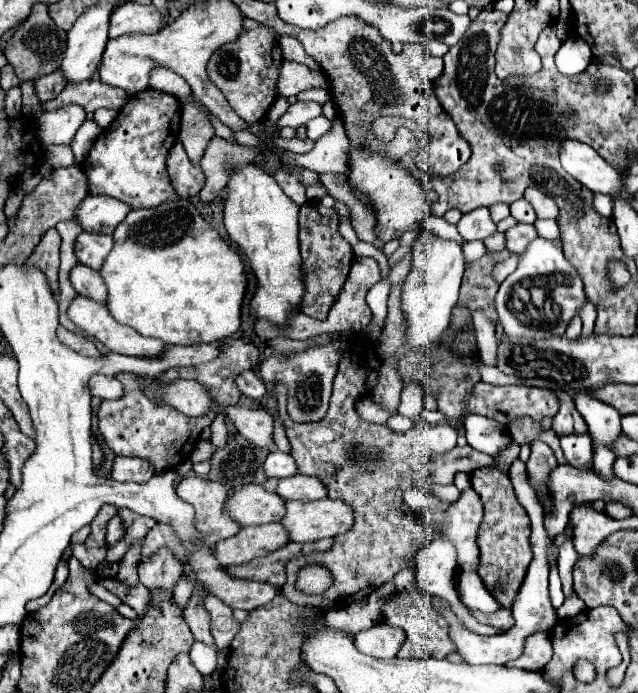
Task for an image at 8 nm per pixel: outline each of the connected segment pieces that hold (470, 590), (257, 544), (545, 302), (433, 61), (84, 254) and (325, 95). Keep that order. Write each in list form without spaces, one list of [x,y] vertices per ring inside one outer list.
[[[467,572],[467,576],[457,576],[457,594],[467,608],[483,614],[491,614],[501,608],[501,604],[485,588],[479,574]]]
[[[279,522],[263,526],[243,526],[237,536],[217,542],[215,556],[219,556],[219,562],[223,566],[237,566],[247,564],[253,558],[267,556],[289,542],[289,534]]]
[[[537,238],[521,254],[517,270],[499,286],[495,310],[503,326],[503,334],[509,340],[543,340],[549,336],[563,336],[567,324],[571,318],[579,316],[585,302],[587,294],[577,268],[565,260],[563,250],[557,244]]]
[[[429,54],[425,58],[425,68],[419,72],[419,76],[423,76],[423,80],[437,80],[443,74],[443,60]]]
[[[81,232],[77,242],[75,242],[75,254],[77,260],[93,270],[101,270],[105,256],[113,248],[113,238],[111,236],[95,236]]]
[[[309,89],[301,92],[297,98],[299,100],[312,100],[319,104],[324,104],[331,99],[331,95],[325,89]]]

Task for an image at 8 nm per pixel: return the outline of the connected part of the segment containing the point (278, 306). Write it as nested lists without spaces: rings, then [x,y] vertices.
[[[243,164],[229,172],[223,218],[229,238],[237,244],[237,248],[243,248],[259,282],[251,300],[251,312],[277,326],[287,324],[289,312],[297,310],[295,304],[299,302],[299,292],[303,292],[303,284],[299,284],[297,210],[299,206],[289,200],[275,178],[263,168]]]

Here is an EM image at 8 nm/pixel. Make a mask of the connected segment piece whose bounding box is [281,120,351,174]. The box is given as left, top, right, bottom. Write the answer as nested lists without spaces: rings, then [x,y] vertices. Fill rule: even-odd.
[[[339,120],[339,126],[331,126],[331,130],[315,142],[315,148],[307,154],[281,152],[281,158],[289,164],[297,164],[319,174],[349,174],[349,140],[345,128]]]

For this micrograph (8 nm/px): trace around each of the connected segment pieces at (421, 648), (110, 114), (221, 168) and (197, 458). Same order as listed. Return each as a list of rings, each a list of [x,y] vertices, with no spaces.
[[[399,592],[383,606],[383,622],[391,626],[399,626],[405,630],[407,640],[401,646],[399,658],[447,658],[449,654],[457,652],[455,642],[449,638],[449,622],[437,608],[433,606],[433,598],[429,594],[417,592]]]
[[[97,110],[95,112],[95,116],[93,116],[93,120],[99,124],[99,128],[109,128],[111,126],[111,122],[117,118],[117,112],[113,112],[113,110]]]
[[[219,136],[215,140],[211,140],[211,144],[207,146],[207,152],[203,154],[203,160],[201,160],[201,168],[207,176],[207,180],[205,180],[203,190],[199,192],[199,200],[209,204],[225,188],[227,162],[253,162],[257,152],[259,152],[257,148],[229,144],[227,140],[223,140]]]
[[[199,440],[195,452],[191,454],[191,462],[197,464],[197,462],[203,462],[203,460],[209,460],[213,456],[213,452],[215,452],[215,448],[211,446],[209,440]]]

